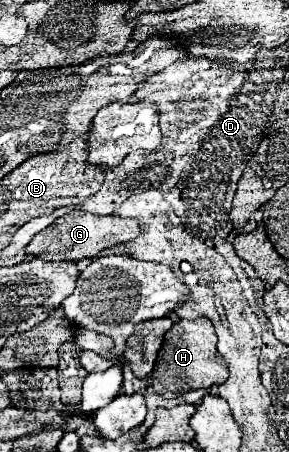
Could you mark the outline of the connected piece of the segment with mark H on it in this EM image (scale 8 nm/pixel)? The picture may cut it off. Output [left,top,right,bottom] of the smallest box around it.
[151,317,229,399]

